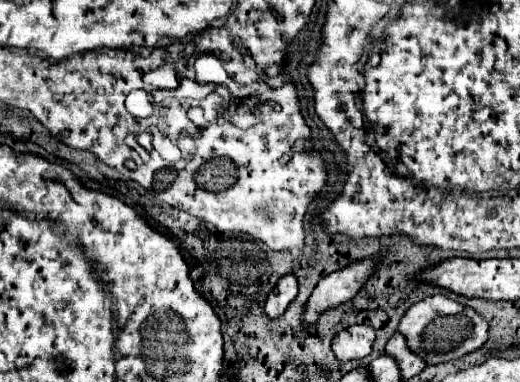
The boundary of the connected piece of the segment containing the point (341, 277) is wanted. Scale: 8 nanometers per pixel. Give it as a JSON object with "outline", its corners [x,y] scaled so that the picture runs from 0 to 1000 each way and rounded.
{"outline":[[[696,681],[673,691],[673,702],[638,712],[627,728],[619,728],[588,796],[588,827],[585,827],[588,848],[600,853],[623,812],[681,780],[681,770],[704,743],[712,712],[719,712],[719,696],[723,696],[719,681]]]}

